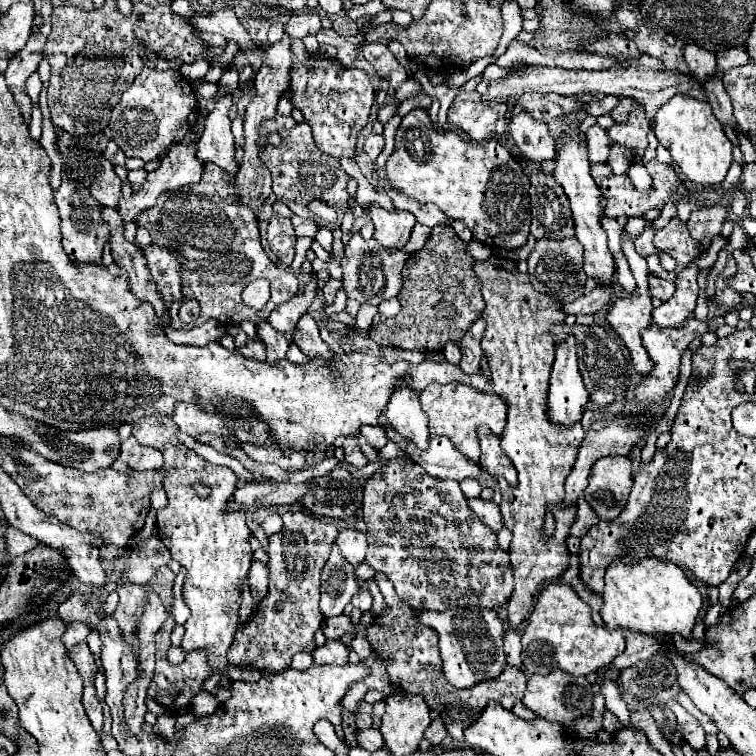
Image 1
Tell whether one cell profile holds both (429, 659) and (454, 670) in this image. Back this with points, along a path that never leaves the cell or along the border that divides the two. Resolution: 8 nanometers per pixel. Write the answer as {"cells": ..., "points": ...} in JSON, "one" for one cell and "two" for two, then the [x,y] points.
{"cells":"two","points":[[443,667],[445,677],[453,687],[468,689],[481,681],[498,677],[502,673],[503,665],[506,664]]}

